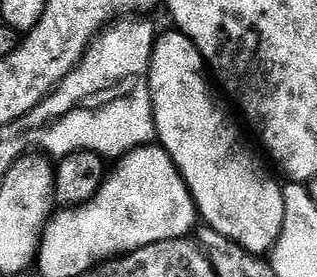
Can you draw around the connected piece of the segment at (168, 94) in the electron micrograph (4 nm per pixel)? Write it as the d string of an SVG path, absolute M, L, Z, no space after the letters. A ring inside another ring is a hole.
M170 29L158 36L148 68L150 99L154 103L156 139L182 174L182 180L186 182L186 187L197 204L205 226L216 229L216 233L238 243L251 255L262 257L273 252L284 234L287 192L284 187L282 191L281 185L270 176L269 169L246 144L241 129L218 104L218 99L214 96L214 87L210 84L206 71L208 72L208 64L202 58L200 49L182 30Z

